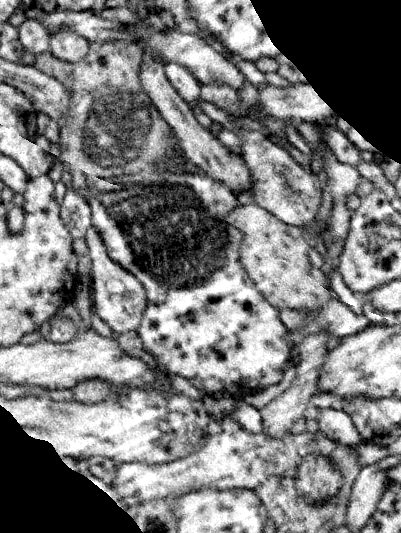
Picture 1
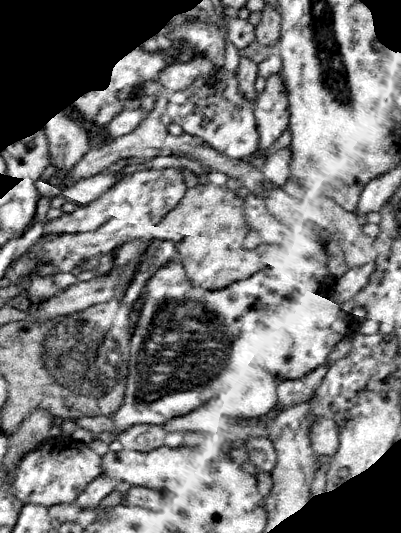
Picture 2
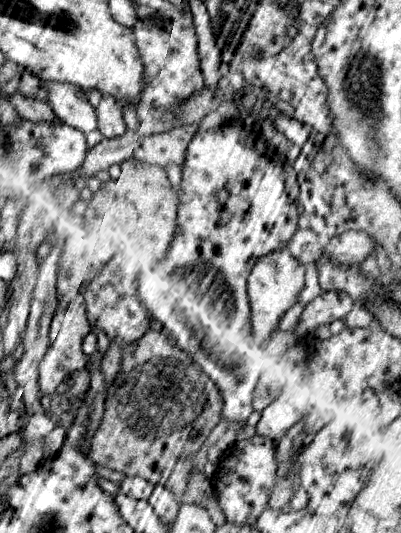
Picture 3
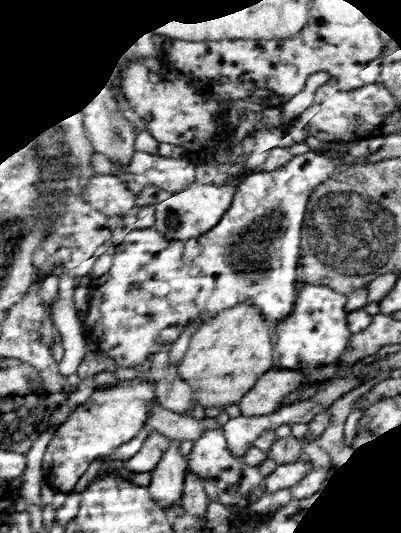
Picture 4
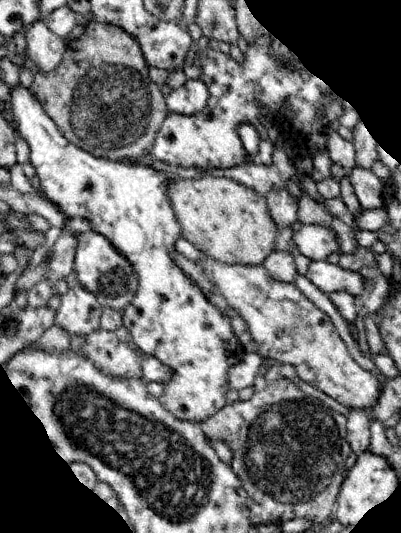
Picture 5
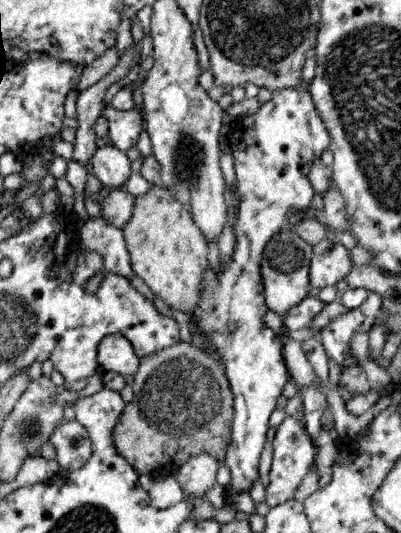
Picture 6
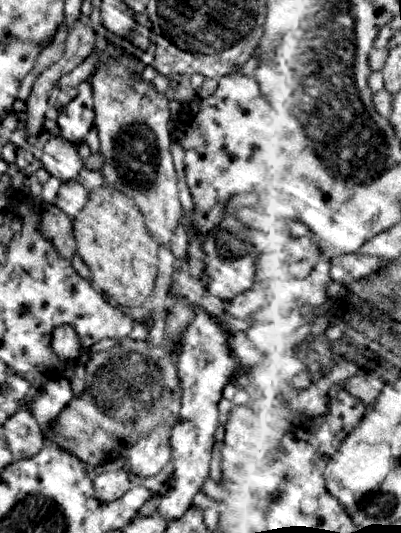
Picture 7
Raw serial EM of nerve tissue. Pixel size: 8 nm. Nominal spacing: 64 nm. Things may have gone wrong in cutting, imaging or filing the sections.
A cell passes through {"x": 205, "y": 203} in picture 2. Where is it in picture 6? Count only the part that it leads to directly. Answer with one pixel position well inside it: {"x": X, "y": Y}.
{"x": 168, "y": 253}

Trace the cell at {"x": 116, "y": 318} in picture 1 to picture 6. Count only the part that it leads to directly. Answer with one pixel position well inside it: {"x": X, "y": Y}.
{"x": 285, "y": 272}

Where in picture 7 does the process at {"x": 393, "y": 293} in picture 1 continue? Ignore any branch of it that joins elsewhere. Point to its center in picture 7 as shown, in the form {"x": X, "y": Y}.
{"x": 76, "y": 120}

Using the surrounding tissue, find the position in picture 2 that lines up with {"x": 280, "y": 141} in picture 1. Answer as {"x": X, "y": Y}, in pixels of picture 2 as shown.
{"x": 98, "y": 189}

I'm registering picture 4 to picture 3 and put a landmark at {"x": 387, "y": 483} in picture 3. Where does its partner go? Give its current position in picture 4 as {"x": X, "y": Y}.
{"x": 246, "y": 21}

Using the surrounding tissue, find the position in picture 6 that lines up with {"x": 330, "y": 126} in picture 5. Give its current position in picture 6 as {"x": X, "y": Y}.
{"x": 23, "y": 242}

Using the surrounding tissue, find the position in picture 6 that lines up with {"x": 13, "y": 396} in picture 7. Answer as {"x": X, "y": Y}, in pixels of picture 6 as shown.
{"x": 63, "y": 406}

